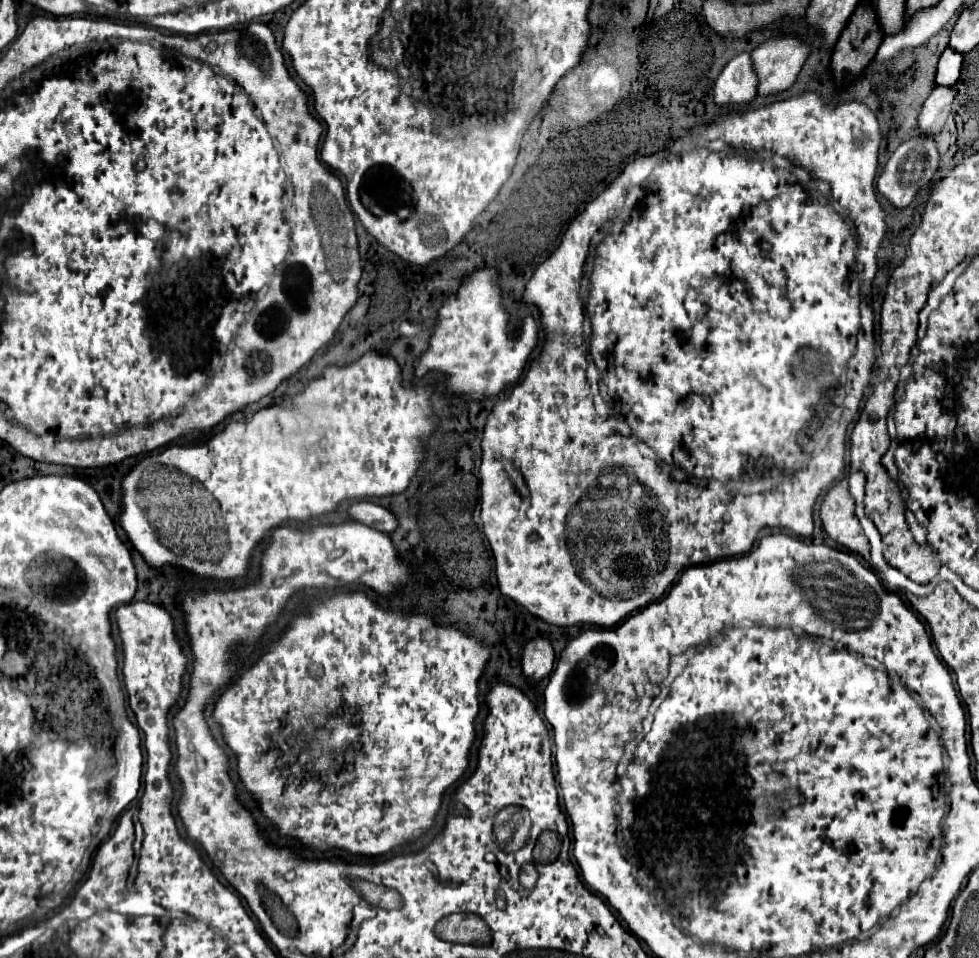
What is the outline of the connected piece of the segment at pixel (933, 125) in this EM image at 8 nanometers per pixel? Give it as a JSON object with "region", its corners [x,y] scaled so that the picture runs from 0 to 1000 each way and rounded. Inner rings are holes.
{"region":[[[954,92],[952,98],[946,102],[946,106],[940,113],[938,119],[938,138],[944,142],[956,142],[964,129],[966,123],[970,119],[970,111],[972,111],[972,102],[974,102],[974,92],[968,94],[960,94]]]}

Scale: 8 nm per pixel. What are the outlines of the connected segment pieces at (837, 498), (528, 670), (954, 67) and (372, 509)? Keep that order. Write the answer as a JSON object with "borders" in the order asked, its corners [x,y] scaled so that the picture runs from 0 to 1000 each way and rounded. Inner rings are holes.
{"borders":[[[[864,499],[852,505],[838,526],[838,543],[844,557],[883,585],[889,582],[889,568],[872,537],[872,522],[864,511]]],[[[545,666],[537,672],[533,683],[533,704],[537,712],[545,718],[554,708],[564,701],[566,695],[566,678],[564,672],[556,666]]],[[[964,52],[964,56],[960,58],[958,65],[958,73],[956,73],[956,81],[954,88],[956,90],[974,90],[979,79],[981,79],[981,71],[983,71],[983,61],[977,58],[977,54],[972,52]]],[[[360,524],[355,528],[355,539],[372,549],[378,549],[388,555],[400,555],[407,549],[404,539],[382,524]]]]}

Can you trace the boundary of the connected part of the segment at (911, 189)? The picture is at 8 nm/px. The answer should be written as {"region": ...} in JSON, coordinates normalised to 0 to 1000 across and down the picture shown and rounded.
{"region":[[[932,144],[927,148],[923,148],[919,154],[915,154],[915,159],[909,163],[907,171],[903,173],[897,190],[895,190],[895,198],[897,203],[901,203],[913,217],[921,219],[925,217],[934,205],[948,194],[952,182],[958,175],[958,157],[952,144]]]}

